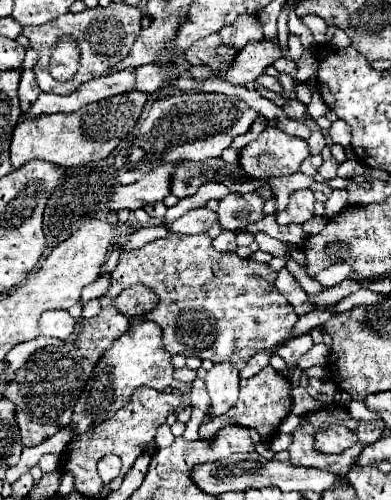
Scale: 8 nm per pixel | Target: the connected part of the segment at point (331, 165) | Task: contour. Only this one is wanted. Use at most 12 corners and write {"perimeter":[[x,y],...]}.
{"perimeter":[[324,160],[318,174],[326,180],[336,178],[338,160]]}

